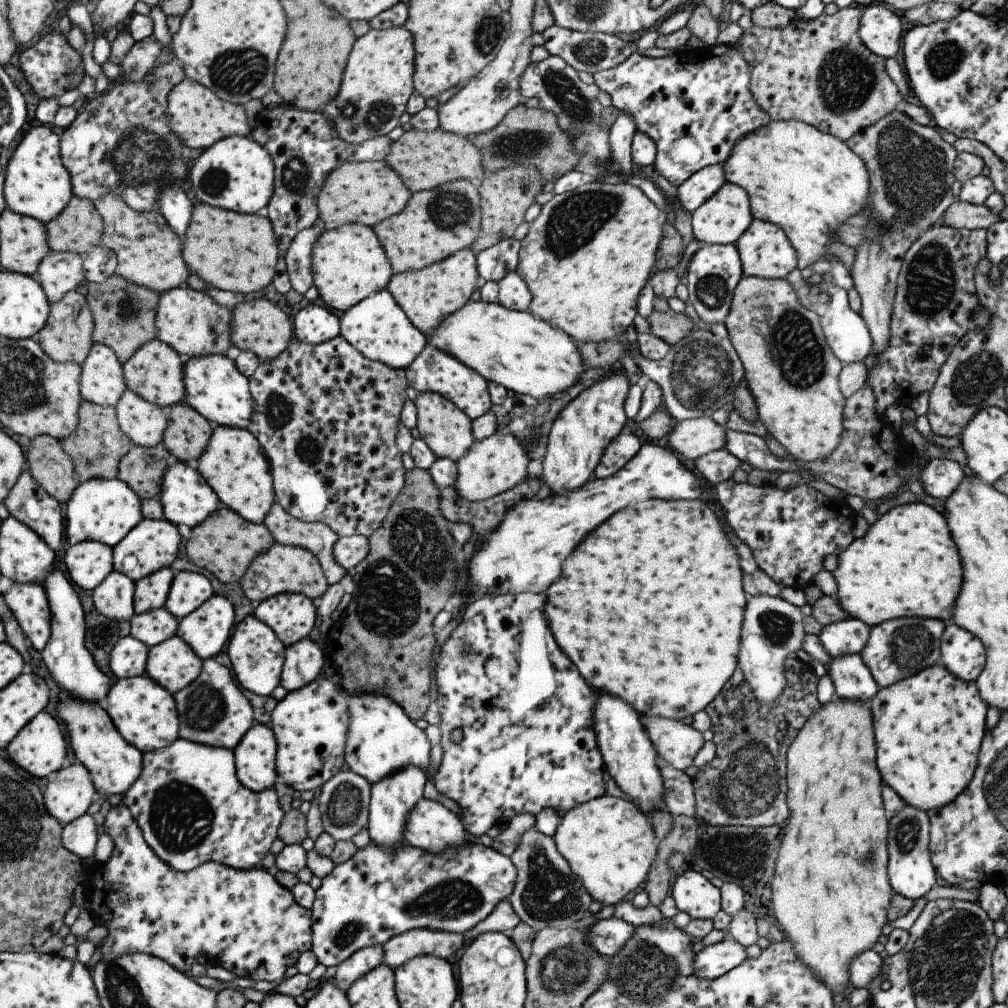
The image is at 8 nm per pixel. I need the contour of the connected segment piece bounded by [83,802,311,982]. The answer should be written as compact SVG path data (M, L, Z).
M119 802L117 806L111 807L107 815L104 817L103 833L109 834L113 840L113 850L107 862L103 864L95 864L86 871L86 880L84 887L84 903L87 904L87 913L90 915L94 925L104 926L107 930L107 936L100 942L99 952L103 960L111 960L115 956L123 956L123 954L147 954L147 956L155 956L165 960L174 970L179 971L183 975L189 975L190 966L196 962L197 956L203 956L207 963L218 965L219 967L232 972L237 977L250 978L253 981L277 982L279 978L283 978L285 971L293 967L297 958L307 950L311 949L311 920L310 910L302 908L295 903L293 896L289 890L282 888L275 881L275 878L262 869L260 866L251 868L251 870L233 870L227 868L217 862L205 862L193 870L187 872L175 872L171 870L165 862L149 849L149 846L143 841L141 830L137 827L135 820L131 817L129 810Z

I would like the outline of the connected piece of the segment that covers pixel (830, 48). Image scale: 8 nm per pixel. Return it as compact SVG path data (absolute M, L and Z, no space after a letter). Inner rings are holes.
M852 3L831 16L822 13L807 22L794 19L781 28L757 28L752 25L743 30L736 48L749 68L749 92L755 104L769 116L769 121L802 121L824 134L831 134L846 142L853 134L877 122L894 109L898 110L905 102L885 72L885 59L867 50L857 36L862 12L862 6Z

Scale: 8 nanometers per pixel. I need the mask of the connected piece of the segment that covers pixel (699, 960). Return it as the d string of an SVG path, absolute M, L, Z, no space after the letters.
M730 935L717 944L709 944L697 952L691 964L691 972L699 980L719 978L745 960L745 947L737 944Z

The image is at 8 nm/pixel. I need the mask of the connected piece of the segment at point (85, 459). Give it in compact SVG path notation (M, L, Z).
M81 400L77 410L77 426L75 430L58 442L65 454L73 460L73 469L80 483L90 479L117 479L118 464L130 450L132 443L121 431L116 418L115 407L98 406Z

